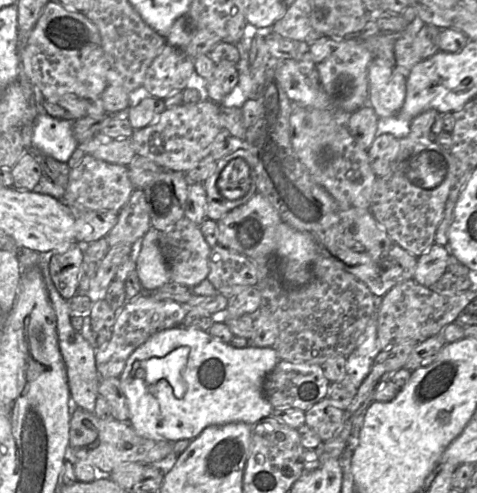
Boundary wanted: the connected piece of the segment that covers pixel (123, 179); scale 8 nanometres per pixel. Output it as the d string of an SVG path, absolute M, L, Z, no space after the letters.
M85 154L80 163L70 169L68 185L62 199L74 210L119 212L128 202L133 190L127 166L108 163Z

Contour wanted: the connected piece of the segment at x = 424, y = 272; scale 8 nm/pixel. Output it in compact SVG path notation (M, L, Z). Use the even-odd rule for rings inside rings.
M433 244L425 253L417 257L413 279L425 287L431 287L446 271L450 249Z

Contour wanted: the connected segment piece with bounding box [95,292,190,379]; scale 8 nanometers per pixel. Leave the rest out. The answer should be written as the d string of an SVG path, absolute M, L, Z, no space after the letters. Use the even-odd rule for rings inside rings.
M147 292L128 300L116 316L110 341L102 348L96 348L95 361L101 379L119 378L128 358L139 346L160 331L184 326L183 321L189 310L186 303L157 300Z

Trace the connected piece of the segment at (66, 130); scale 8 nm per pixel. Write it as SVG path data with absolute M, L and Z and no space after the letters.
M40 112L33 124L33 149L67 163L79 145L73 135L74 122Z

